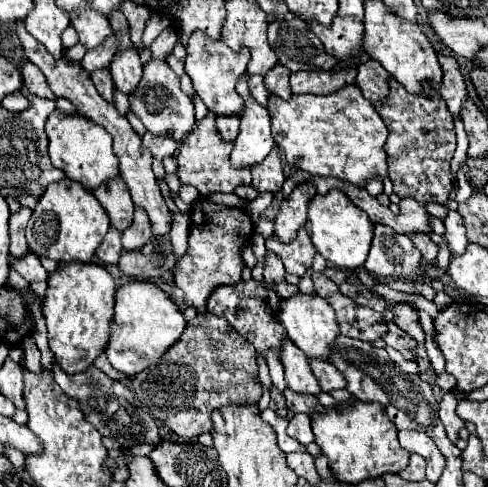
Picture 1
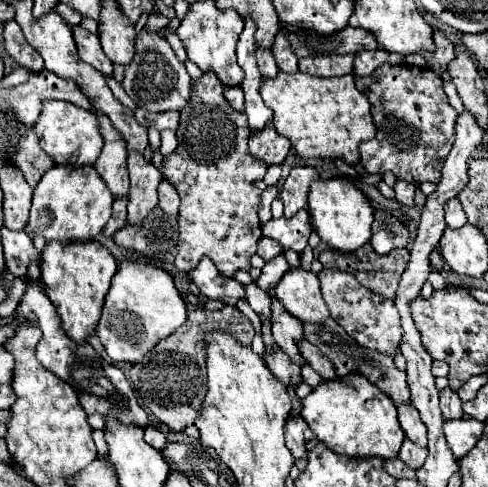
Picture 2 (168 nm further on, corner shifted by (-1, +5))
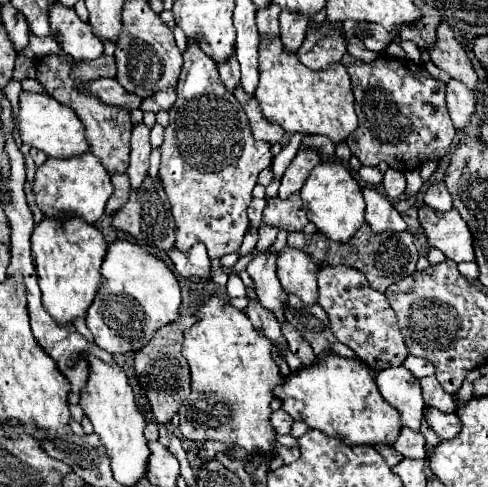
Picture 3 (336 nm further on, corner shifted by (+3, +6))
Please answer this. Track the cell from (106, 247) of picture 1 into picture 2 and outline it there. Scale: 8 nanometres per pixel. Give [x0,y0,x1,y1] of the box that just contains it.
[104,199,126,237]

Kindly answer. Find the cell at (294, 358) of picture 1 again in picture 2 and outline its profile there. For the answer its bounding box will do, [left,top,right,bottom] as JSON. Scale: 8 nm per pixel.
[268,289,306,365]

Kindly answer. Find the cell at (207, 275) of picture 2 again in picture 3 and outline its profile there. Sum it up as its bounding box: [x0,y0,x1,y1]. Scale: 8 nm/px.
[168,244,210,280]

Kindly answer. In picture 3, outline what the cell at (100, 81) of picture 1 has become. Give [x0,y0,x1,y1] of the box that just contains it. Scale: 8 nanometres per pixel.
[52,4,102,60]

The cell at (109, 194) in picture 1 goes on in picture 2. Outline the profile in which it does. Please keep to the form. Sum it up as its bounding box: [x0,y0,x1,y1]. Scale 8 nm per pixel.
[94,111,130,197]

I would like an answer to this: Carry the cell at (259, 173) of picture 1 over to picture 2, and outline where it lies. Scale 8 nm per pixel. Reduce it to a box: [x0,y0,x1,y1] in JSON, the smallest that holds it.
[250,123,290,165]

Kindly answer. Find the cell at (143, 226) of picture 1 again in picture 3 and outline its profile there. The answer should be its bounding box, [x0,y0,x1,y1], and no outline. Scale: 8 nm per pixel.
[126,124,150,190]

